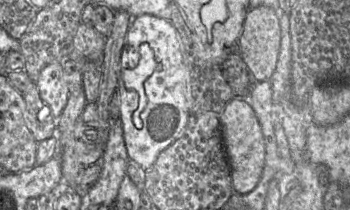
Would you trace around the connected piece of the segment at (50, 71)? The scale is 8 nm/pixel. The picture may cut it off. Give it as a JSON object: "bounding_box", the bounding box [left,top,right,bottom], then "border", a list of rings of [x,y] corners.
{"bounding_box":[36,62,70,119],"border":[[[54,62],[44,67],[36,80],[36,85],[40,97],[48,104],[53,116],[58,119],[62,115],[70,95],[63,62]]]}

